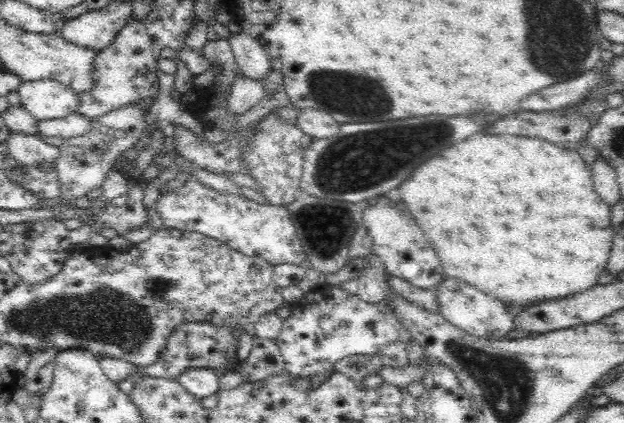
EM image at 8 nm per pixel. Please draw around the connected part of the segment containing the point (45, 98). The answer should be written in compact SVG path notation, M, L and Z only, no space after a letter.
M52 79L23 81L17 88L20 106L36 120L56 120L77 112L80 99L69 86Z

